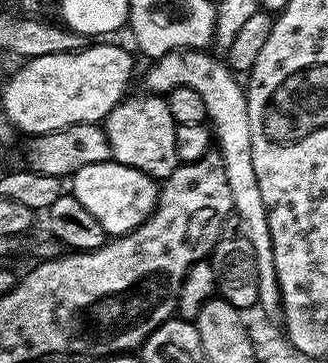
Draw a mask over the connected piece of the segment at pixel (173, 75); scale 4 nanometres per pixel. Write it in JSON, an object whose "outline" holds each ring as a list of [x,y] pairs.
{"outline":[[[204,49],[202,50],[176,50],[176,51],[171,51],[167,53],[165,56],[156,59],[150,66],[152,66],[145,78],[145,84],[144,86],[150,93],[158,93],[158,94],[166,94],[167,92],[171,91],[175,87],[191,87],[196,89],[197,92],[200,93],[202,97],[204,97],[205,101],[205,108],[208,116],[208,121],[210,122],[210,125],[212,127],[212,131],[215,137],[215,142],[217,145],[217,150],[221,154],[223,158],[223,162],[225,164],[226,168],[226,176],[229,179],[229,188],[230,191],[233,193],[233,200],[234,200],[234,206],[235,209],[234,211],[236,212],[237,218],[239,214],[239,218],[242,223],[240,223],[241,228],[246,235],[247,239],[251,244],[253,244],[253,252],[254,256],[257,257],[257,276],[258,276],[258,300],[260,306],[264,308],[267,316],[271,318],[273,321],[280,321],[282,319],[282,314],[283,314],[283,307],[282,307],[282,297],[280,294],[280,284],[279,281],[277,280],[277,272],[276,272],[276,264],[275,261],[273,260],[273,246],[272,246],[272,236],[269,231],[269,222],[268,222],[268,212],[267,209],[265,208],[264,201],[261,197],[261,188],[258,187],[257,183],[257,174],[254,171],[253,167],[253,154],[252,154],[252,136],[250,135],[250,127],[249,127],[249,116],[248,116],[248,102],[247,102],[247,94],[246,94],[246,89],[244,88],[244,85],[239,82],[236,78],[236,73],[231,70],[229,66],[222,60],[219,59],[217,60],[215,57],[207,54],[209,53],[208,51],[205,51]]]}

